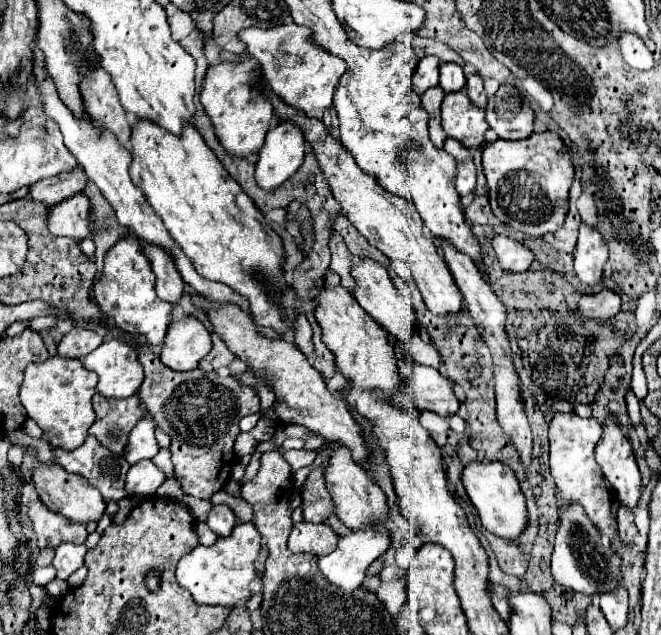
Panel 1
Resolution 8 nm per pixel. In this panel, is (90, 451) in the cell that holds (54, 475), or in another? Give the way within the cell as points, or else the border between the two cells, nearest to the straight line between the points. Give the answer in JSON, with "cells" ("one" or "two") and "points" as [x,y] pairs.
{"cells":"two","points":[[55,464],[60,465],[60,467],[63,467],[70,473],[82,475],[100,493]]}

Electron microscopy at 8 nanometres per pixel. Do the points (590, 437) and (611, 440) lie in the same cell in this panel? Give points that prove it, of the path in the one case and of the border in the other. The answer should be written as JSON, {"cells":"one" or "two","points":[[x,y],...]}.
{"cells":"two","points":[[603,426],[602,439],[600,439],[600,443],[596,447],[595,458],[605,478],[608,479],[613,490],[618,494],[621,506]]}

